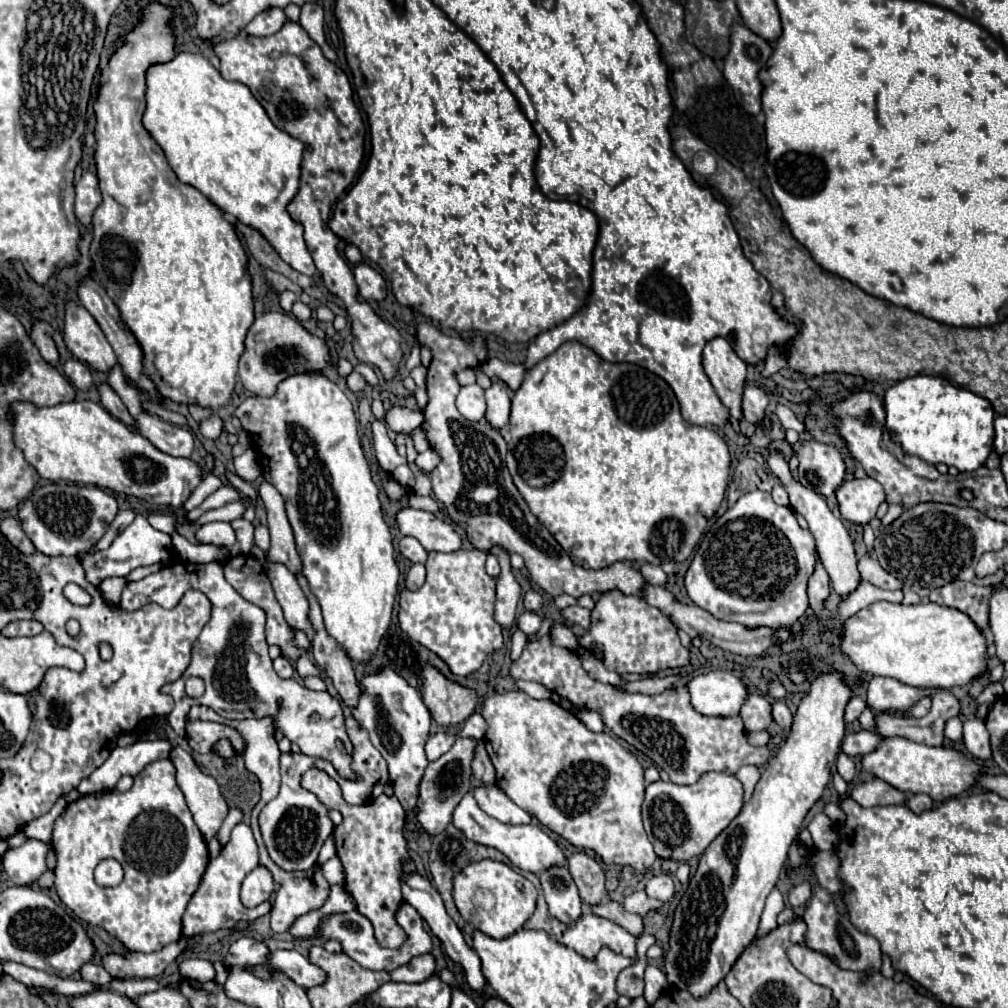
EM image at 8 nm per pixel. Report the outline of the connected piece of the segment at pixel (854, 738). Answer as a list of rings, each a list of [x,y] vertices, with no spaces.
[[[860,730],[860,732],[852,732],[852,734],[848,734],[844,740],[842,740],[842,752],[844,754],[848,754],[848,756],[864,756],[864,754],[868,754],[868,752],[872,752],[876,746],[878,746],[878,742],[880,742],[882,738],[876,734],[876,732],[872,732],[872,730]]]

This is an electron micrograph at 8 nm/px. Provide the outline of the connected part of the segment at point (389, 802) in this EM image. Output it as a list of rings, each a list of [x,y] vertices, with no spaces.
[[[312,768],[310,772],[316,772],[318,782],[304,782],[302,786],[308,792],[316,794],[316,798],[322,804],[336,808],[344,816],[342,824],[334,828],[336,854],[342,860],[346,874],[344,888],[354,898],[356,910],[372,922],[376,940],[386,948],[400,948],[408,940],[408,934],[404,934],[404,928],[396,922],[396,910],[404,904],[402,898],[404,876],[416,872],[414,860],[410,858],[408,852],[408,842],[404,838],[404,820],[406,820],[404,808],[400,806],[396,796],[386,794],[380,794],[372,802],[350,806],[342,798],[342,790],[336,780],[332,780],[326,772],[316,768]]]

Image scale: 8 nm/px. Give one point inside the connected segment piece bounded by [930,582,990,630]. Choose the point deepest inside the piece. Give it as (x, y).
(973, 600)

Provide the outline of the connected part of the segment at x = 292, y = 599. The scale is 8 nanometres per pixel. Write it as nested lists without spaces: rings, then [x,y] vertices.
[[[266,562],[264,564],[266,574],[272,580],[276,598],[284,610],[284,618],[286,622],[294,628],[300,630],[308,636],[308,640],[312,640],[312,622],[308,622],[308,610],[310,610],[310,602],[306,598],[306,594],[302,592],[296,576],[280,562]]]

